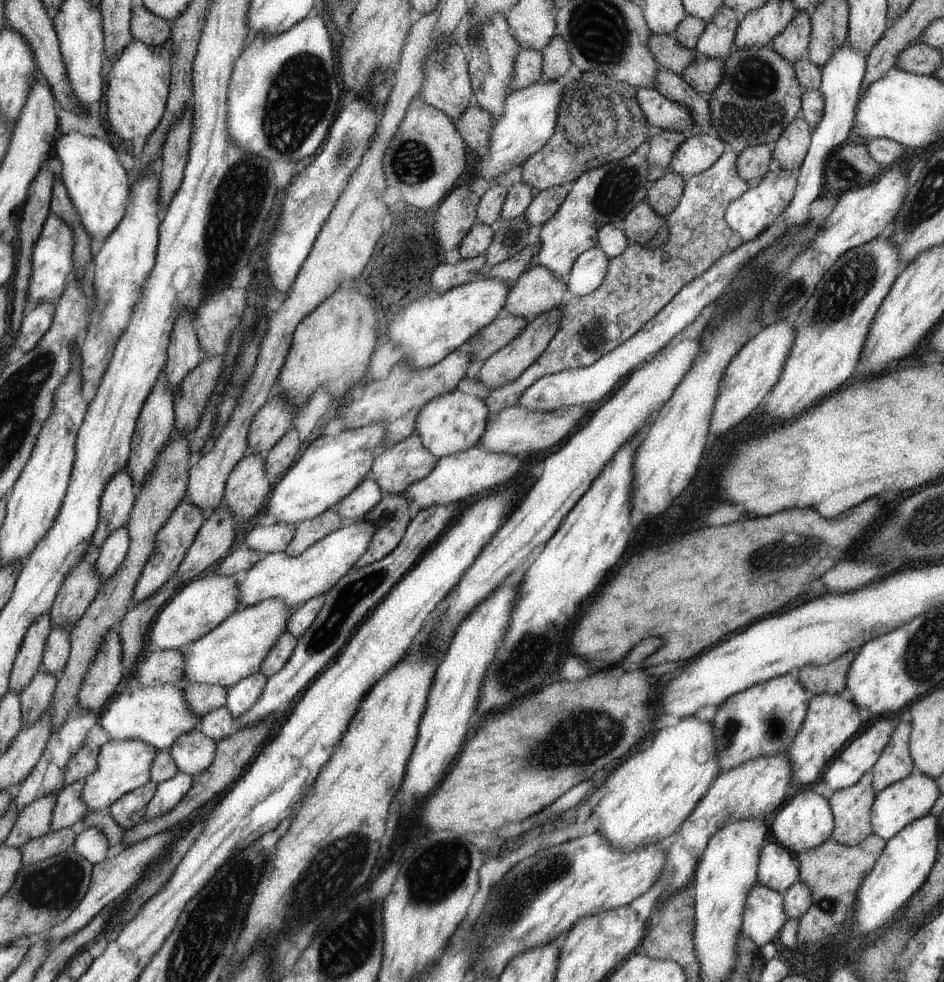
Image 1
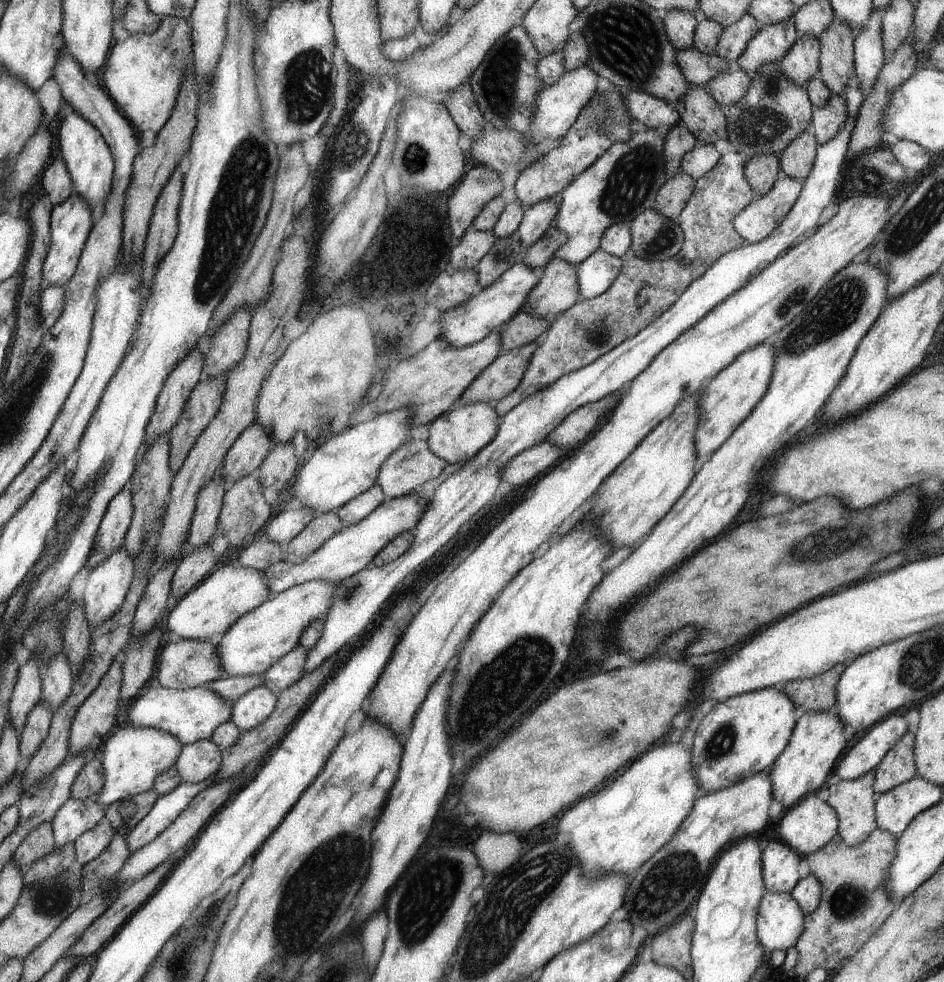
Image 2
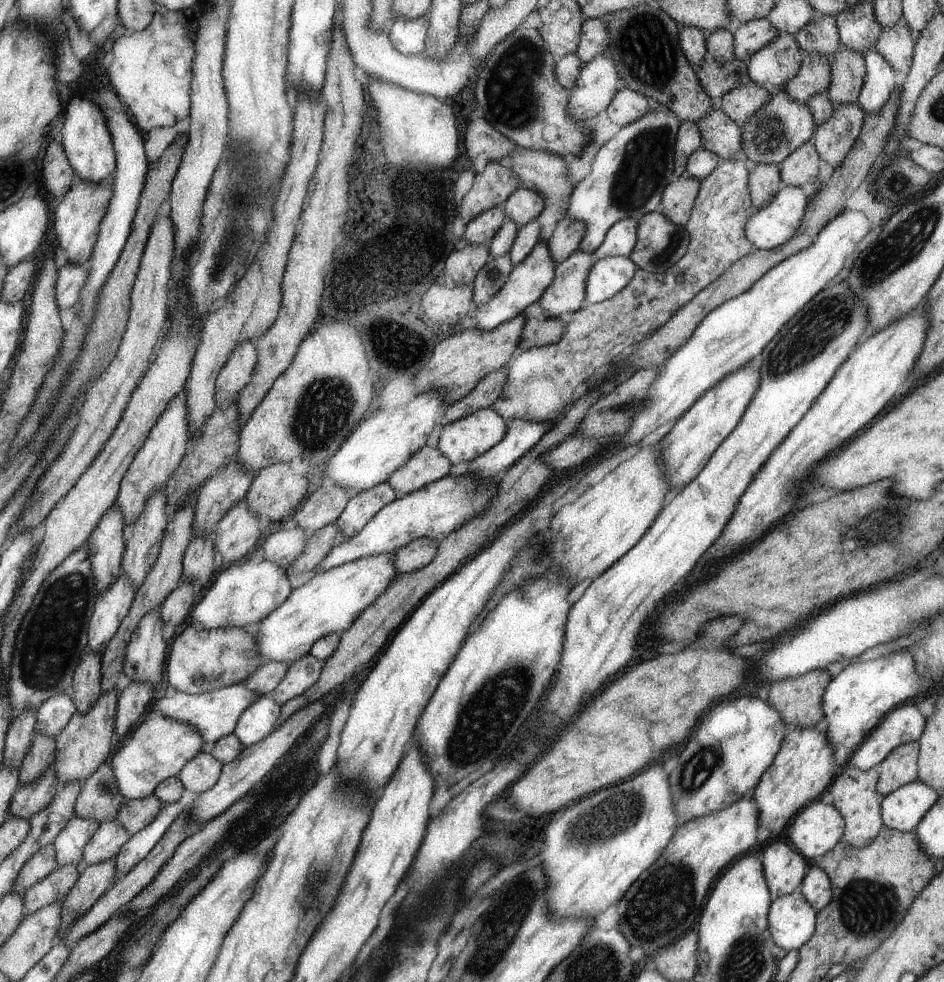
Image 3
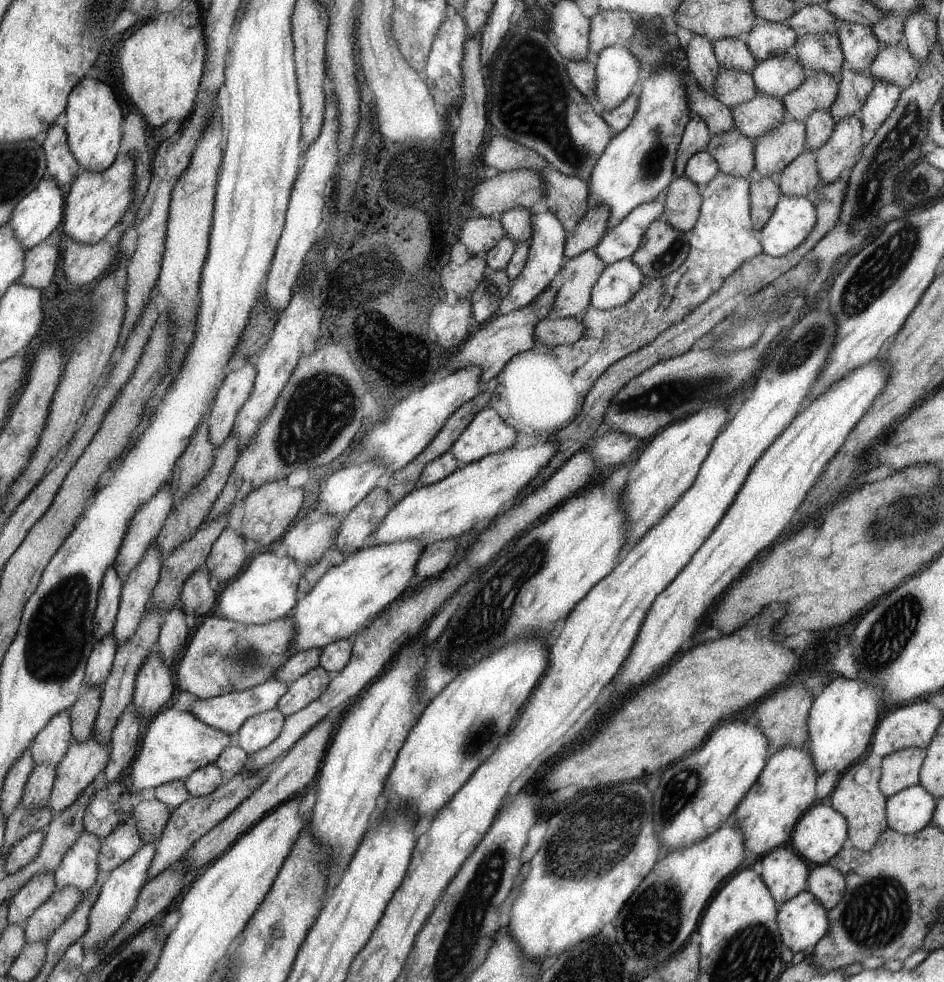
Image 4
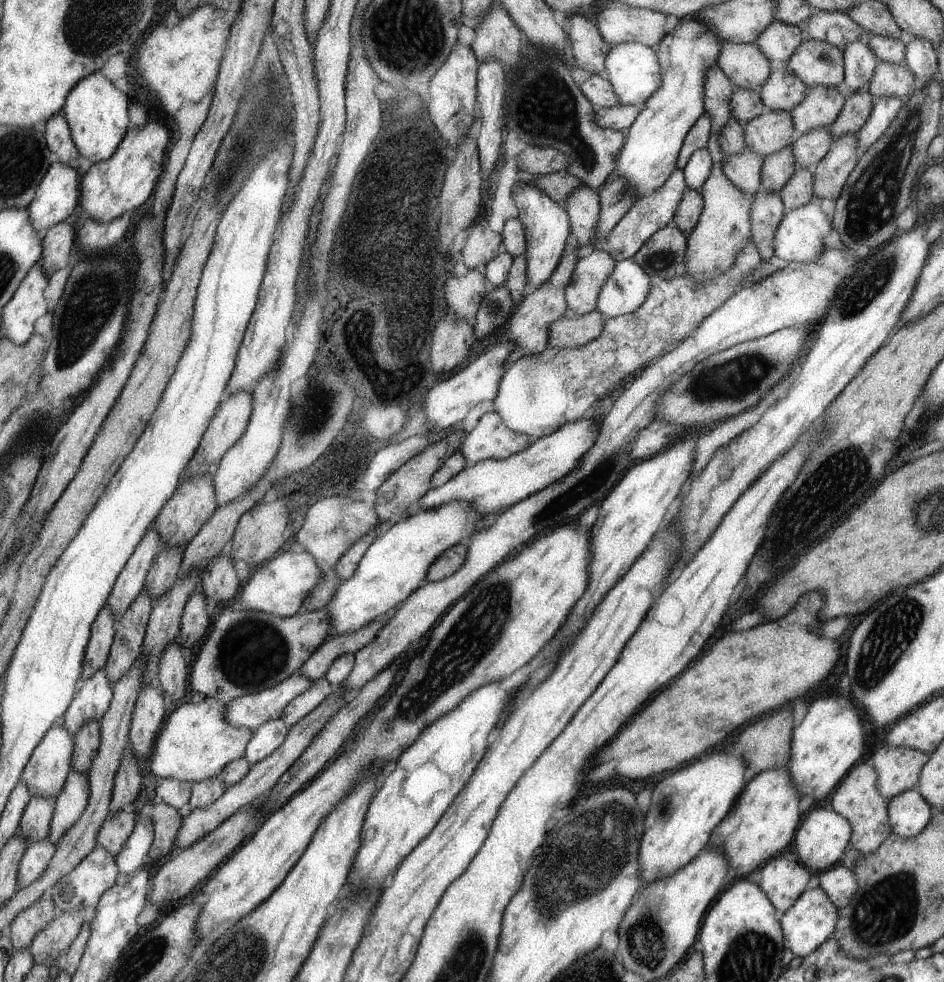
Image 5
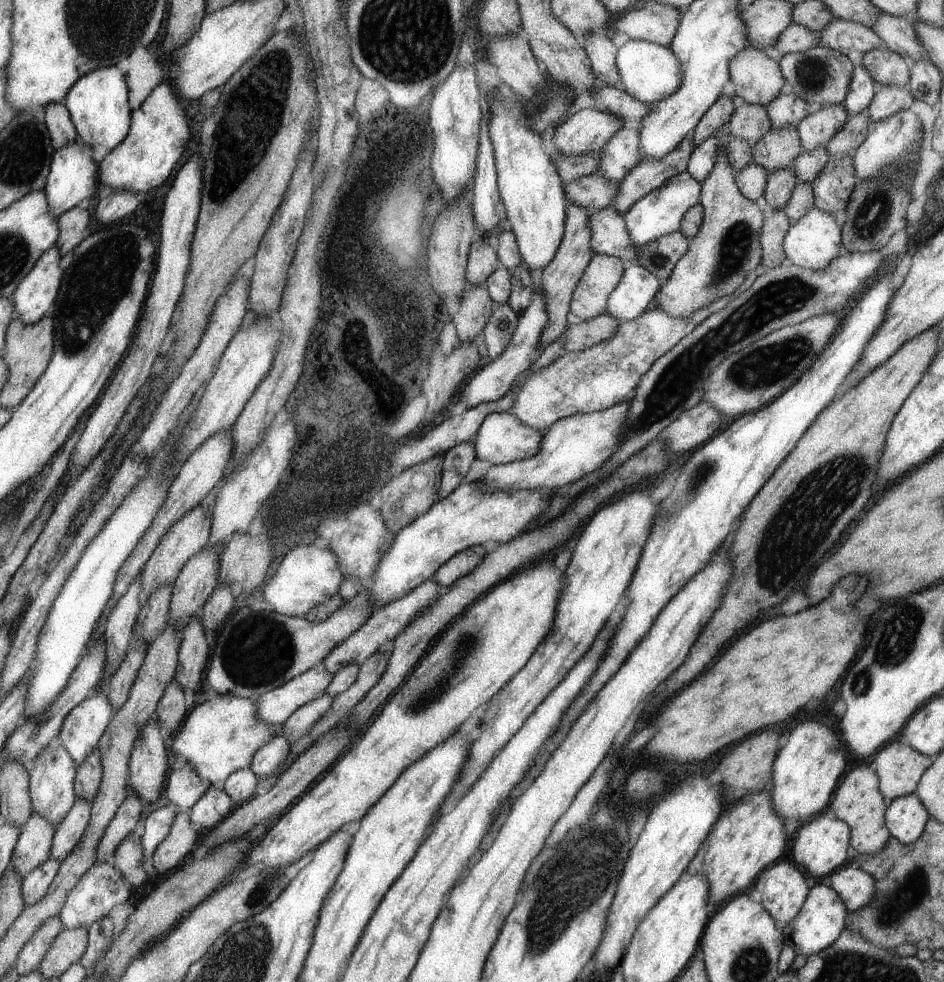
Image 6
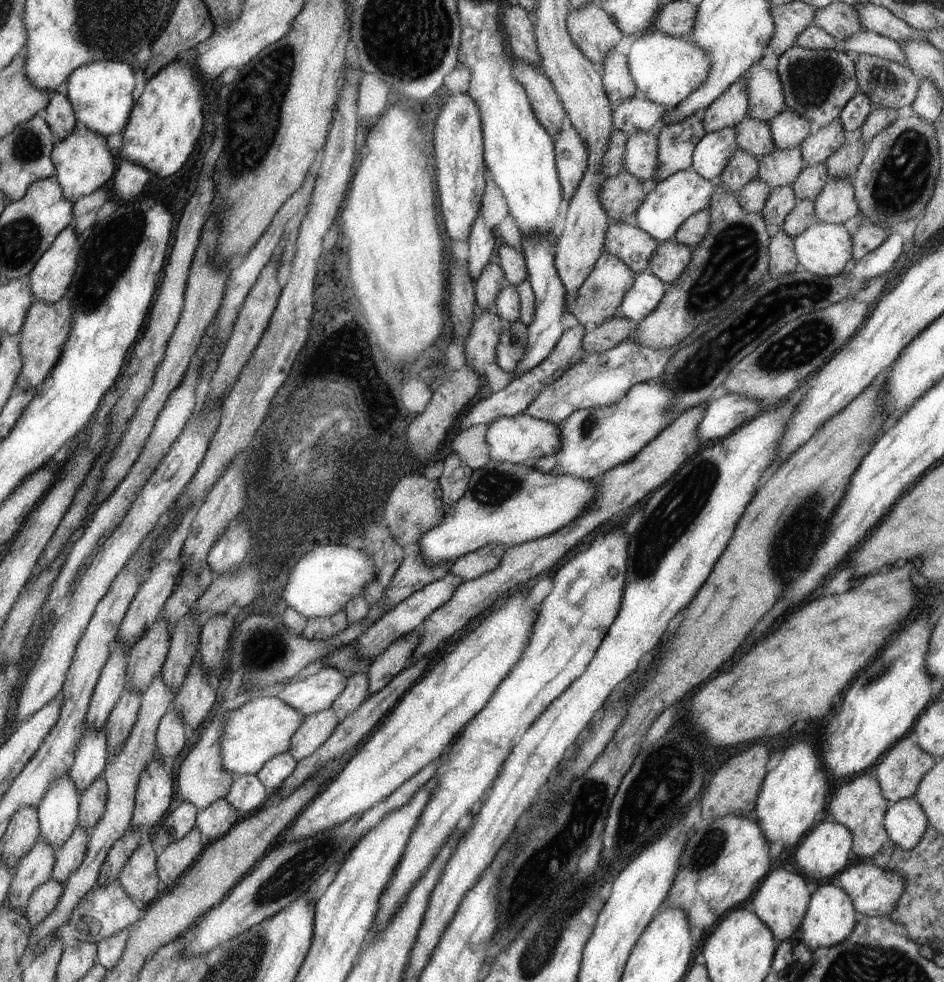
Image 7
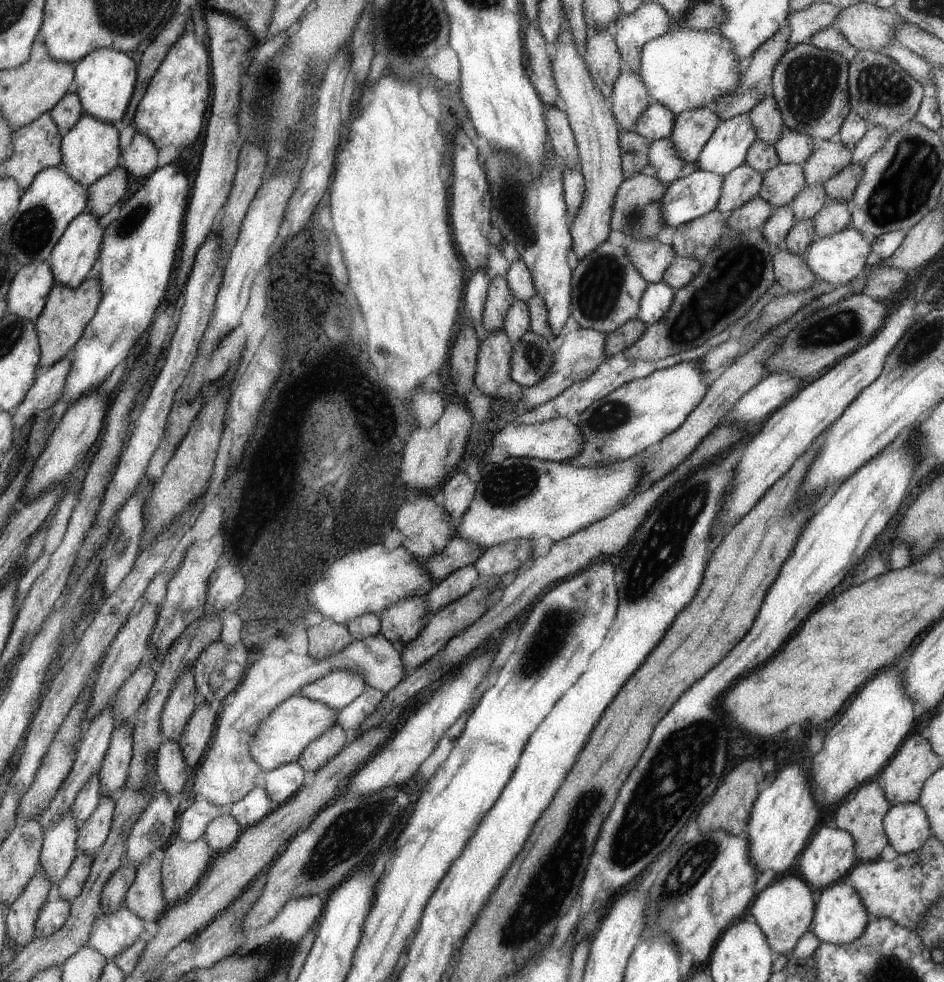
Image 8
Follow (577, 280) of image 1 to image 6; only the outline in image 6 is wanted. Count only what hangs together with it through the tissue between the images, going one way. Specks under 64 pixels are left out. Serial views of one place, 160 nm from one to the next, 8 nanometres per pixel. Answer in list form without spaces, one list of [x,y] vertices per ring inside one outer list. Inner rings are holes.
[[[632,265],[625,270],[619,286],[611,292],[607,312],[617,318],[620,324],[638,319],[652,306],[660,290],[659,278],[643,265]]]

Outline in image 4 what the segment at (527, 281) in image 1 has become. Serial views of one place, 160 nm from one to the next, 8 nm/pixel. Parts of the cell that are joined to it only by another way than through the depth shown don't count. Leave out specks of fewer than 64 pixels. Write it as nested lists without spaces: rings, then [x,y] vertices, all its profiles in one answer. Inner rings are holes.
[[[592,249],[572,258],[560,272],[553,316],[578,317],[591,304],[591,292],[601,278],[607,263]]]

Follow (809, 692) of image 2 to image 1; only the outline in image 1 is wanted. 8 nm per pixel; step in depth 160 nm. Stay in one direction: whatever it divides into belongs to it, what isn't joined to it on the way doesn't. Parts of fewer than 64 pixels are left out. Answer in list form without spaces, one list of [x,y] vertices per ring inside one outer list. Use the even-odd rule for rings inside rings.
[[[857,651],[847,652],[832,663],[824,667],[804,666],[796,678],[805,689],[813,695],[829,693],[830,695],[842,695],[845,693],[847,672],[855,660]]]

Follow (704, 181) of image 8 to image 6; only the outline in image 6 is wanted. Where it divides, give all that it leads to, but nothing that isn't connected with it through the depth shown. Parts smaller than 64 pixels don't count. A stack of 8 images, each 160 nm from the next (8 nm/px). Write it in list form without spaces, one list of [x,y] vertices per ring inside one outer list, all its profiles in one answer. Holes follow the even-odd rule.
[[[687,170],[673,176],[656,190],[652,190],[635,202],[624,214],[626,228],[629,230],[635,247],[660,239],[664,235],[680,231],[684,216],[689,209],[700,202],[702,182],[697,181]]]

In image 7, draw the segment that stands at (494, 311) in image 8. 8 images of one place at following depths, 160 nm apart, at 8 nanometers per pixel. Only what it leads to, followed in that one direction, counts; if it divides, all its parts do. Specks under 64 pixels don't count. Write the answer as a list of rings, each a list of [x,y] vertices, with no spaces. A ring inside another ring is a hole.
[[[496,253],[493,254],[474,284],[478,310],[486,311],[490,307],[494,307],[497,297],[501,294],[503,288],[509,284],[506,274],[503,272],[503,267],[498,263]]]

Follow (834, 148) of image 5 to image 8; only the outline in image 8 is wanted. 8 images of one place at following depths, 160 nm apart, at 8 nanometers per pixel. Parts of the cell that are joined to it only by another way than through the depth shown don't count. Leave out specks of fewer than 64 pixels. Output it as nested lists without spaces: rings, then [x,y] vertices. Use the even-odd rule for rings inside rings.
[[[830,200],[811,220],[816,236],[818,238],[831,237],[833,234],[844,230],[850,224],[850,215],[848,202]]]

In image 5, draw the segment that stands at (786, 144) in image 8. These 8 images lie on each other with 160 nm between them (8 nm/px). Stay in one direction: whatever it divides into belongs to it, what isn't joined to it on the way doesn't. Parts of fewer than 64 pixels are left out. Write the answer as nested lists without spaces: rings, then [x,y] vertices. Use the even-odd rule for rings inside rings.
[[[789,69],[774,70],[770,73],[759,94],[763,104],[773,111],[792,111],[807,96],[808,86]]]

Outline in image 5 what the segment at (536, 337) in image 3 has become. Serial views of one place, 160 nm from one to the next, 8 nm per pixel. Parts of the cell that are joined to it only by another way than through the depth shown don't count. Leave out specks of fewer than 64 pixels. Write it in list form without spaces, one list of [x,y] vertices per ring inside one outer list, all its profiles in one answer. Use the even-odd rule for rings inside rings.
[[[598,310],[579,317],[565,314],[551,324],[549,342],[558,348],[580,348],[603,333],[605,319]]]

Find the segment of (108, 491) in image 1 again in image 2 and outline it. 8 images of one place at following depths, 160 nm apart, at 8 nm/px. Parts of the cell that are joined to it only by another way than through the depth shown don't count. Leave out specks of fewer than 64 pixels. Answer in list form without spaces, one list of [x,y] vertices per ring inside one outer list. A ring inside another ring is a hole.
[[[129,486],[123,488],[107,507],[95,536],[94,550],[87,560],[88,568],[95,569],[114,552],[123,547],[123,540],[131,523],[133,500]]]

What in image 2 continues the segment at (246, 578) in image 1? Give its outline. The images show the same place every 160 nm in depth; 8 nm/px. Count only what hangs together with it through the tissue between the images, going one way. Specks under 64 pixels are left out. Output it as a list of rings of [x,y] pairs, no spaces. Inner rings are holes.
[[[415,493],[405,494],[388,502],[383,502],[358,524],[350,525],[337,532],[327,540],[314,554],[311,554],[304,563],[292,565],[286,560],[271,564],[264,572],[269,580],[269,592],[272,596],[287,591],[293,586],[307,583],[311,580],[327,580],[333,583],[340,582],[352,575],[363,571],[373,564],[380,551],[388,543],[408,531],[414,531],[423,518],[427,504],[419,500]]]

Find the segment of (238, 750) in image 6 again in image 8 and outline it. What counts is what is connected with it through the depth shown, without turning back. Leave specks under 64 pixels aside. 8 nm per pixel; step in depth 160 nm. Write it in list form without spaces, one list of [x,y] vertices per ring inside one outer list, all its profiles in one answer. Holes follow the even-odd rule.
[[[300,694],[292,695],[290,699],[286,699],[276,707],[268,717],[261,721],[251,747],[251,752],[262,773],[296,763],[313,741],[338,724],[337,712],[339,710],[333,709],[324,701],[315,701]]]

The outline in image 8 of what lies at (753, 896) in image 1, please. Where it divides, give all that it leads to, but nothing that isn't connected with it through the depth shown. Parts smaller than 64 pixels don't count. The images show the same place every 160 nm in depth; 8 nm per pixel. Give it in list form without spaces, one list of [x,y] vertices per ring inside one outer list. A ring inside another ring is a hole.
[[[838,882],[819,891],[812,930],[822,943],[848,944],[864,934],[870,919],[868,908],[856,889],[849,882]]]

